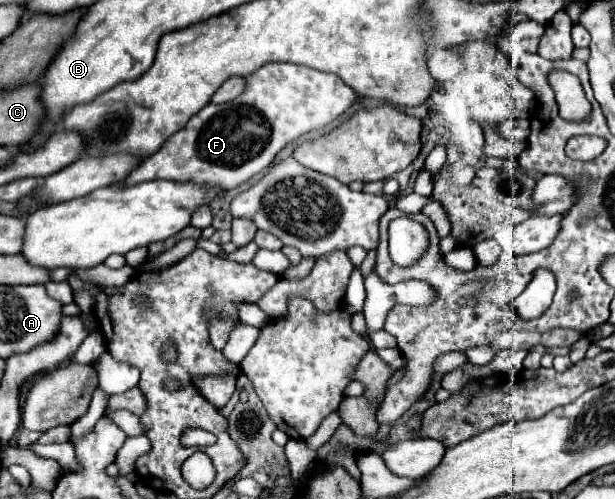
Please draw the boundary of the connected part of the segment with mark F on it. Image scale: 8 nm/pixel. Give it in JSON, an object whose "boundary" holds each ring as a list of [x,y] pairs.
{"boundary":[[[270,62],[250,74],[242,96],[228,104],[206,106],[166,144],[146,158],[122,182],[138,184],[146,180],[194,180],[208,186],[236,188],[254,174],[266,170],[276,154],[290,142],[298,140],[310,130],[318,130],[342,116],[358,98],[358,94],[344,84],[336,74],[318,72],[308,66]]]}

